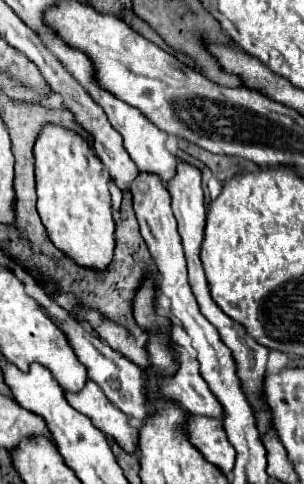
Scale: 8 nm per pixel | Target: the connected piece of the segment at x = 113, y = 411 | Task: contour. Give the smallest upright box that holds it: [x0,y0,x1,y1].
[65,381,139,451]

